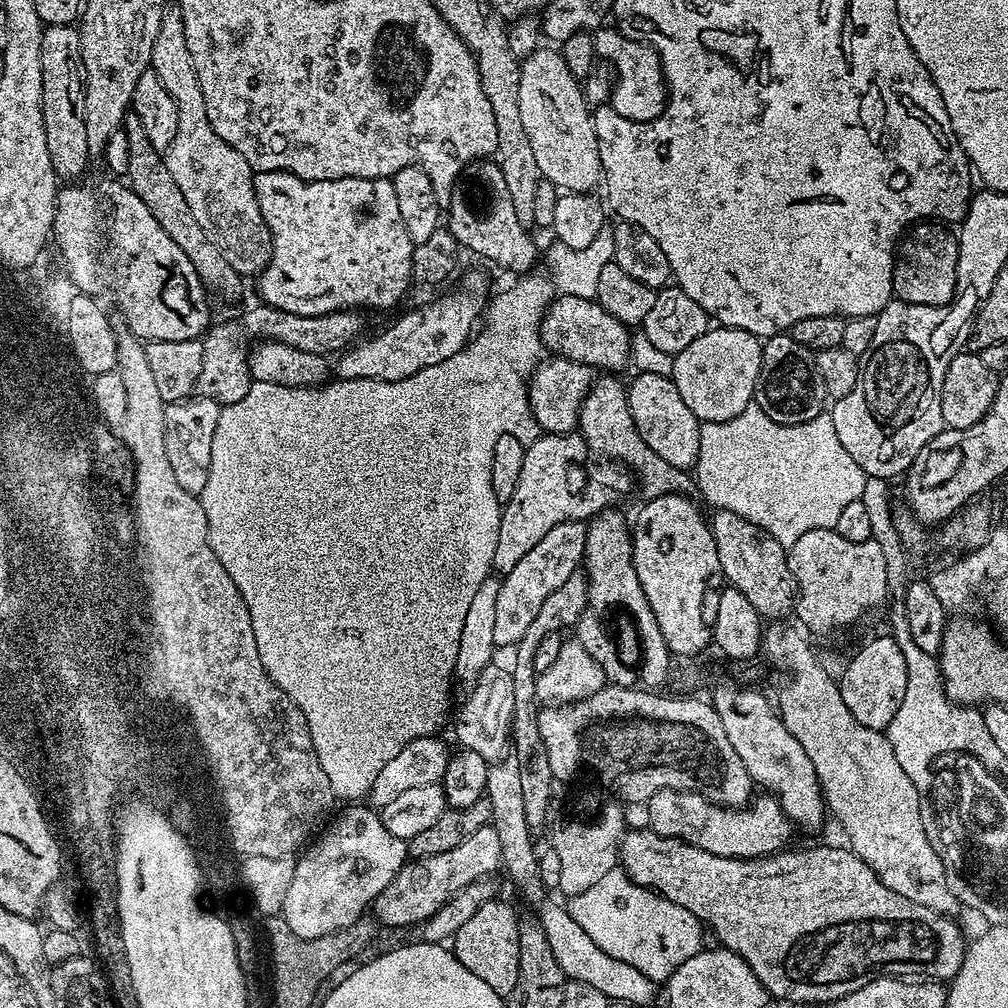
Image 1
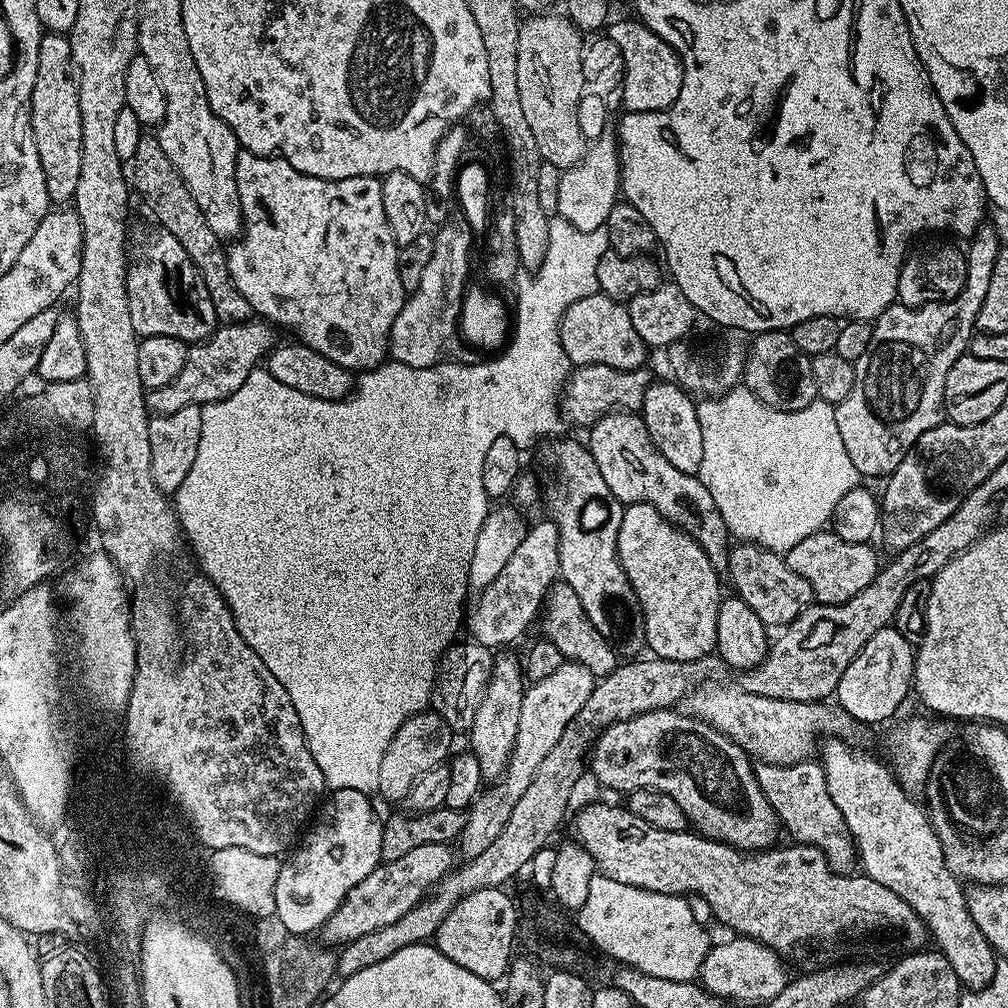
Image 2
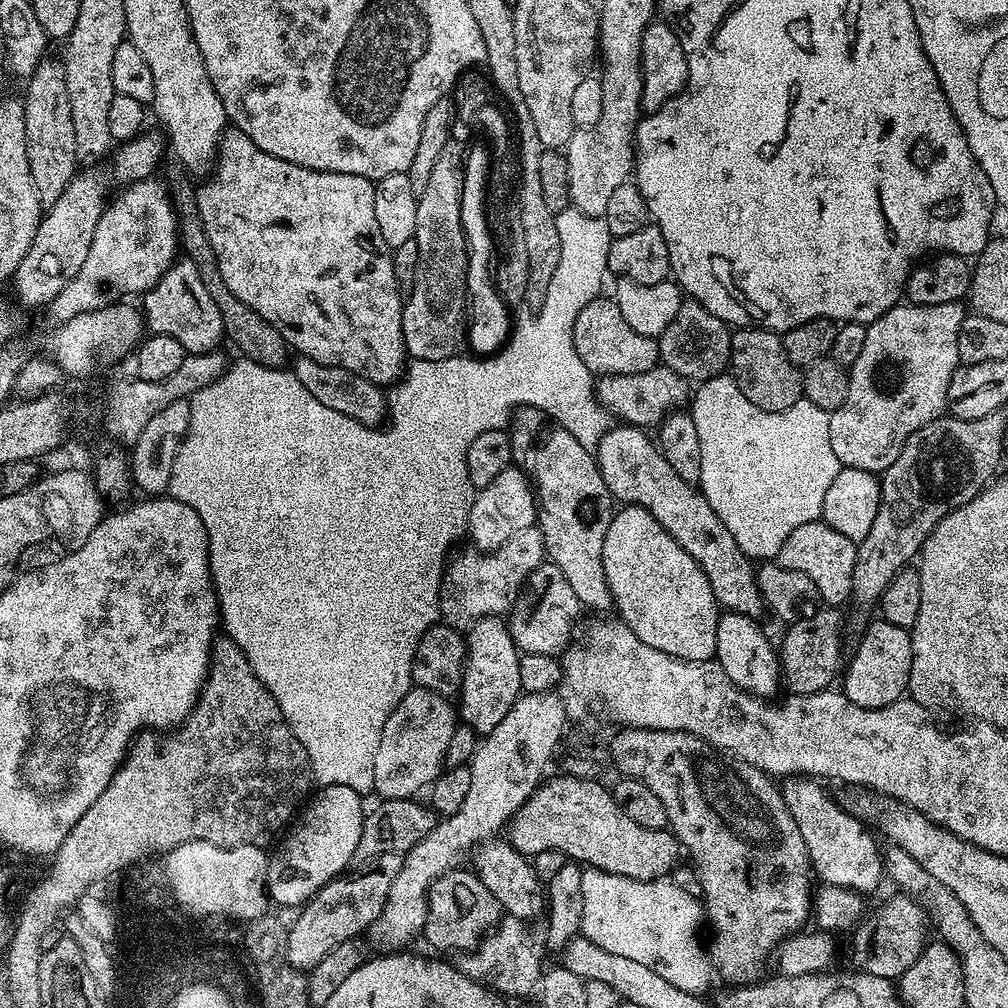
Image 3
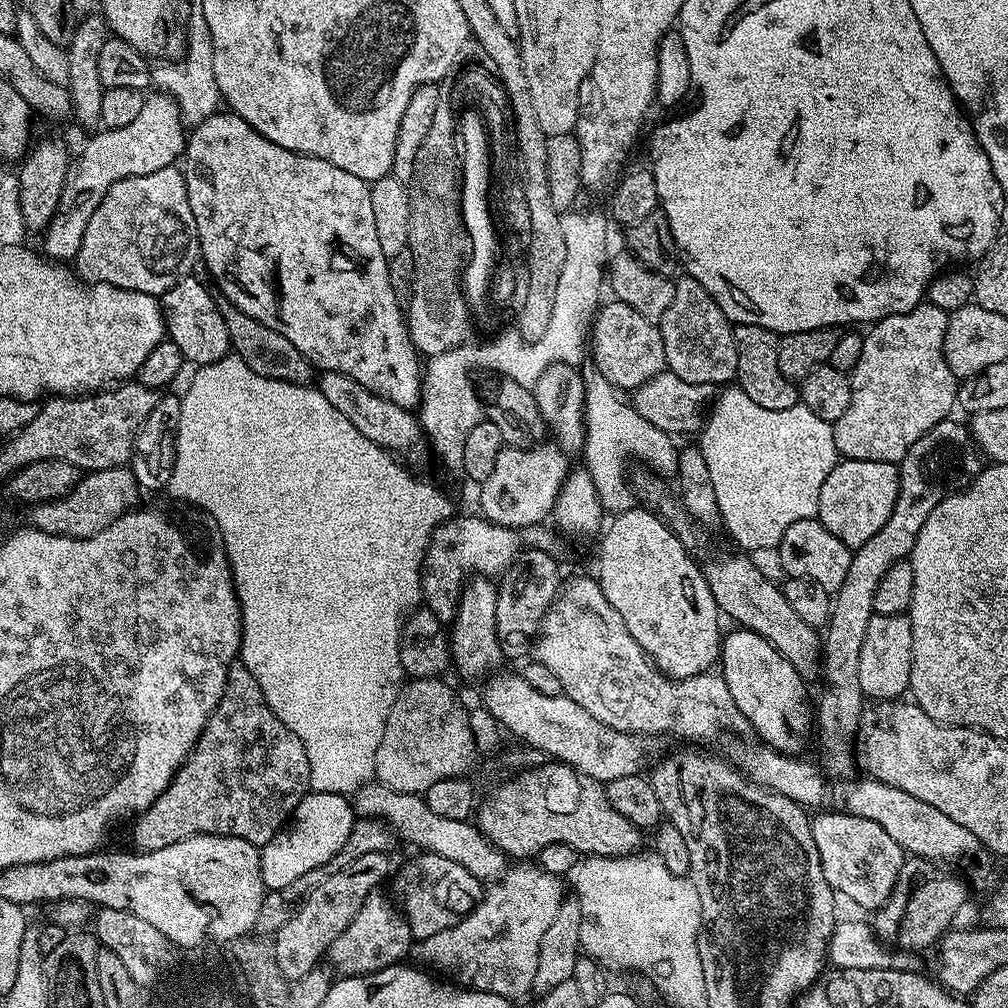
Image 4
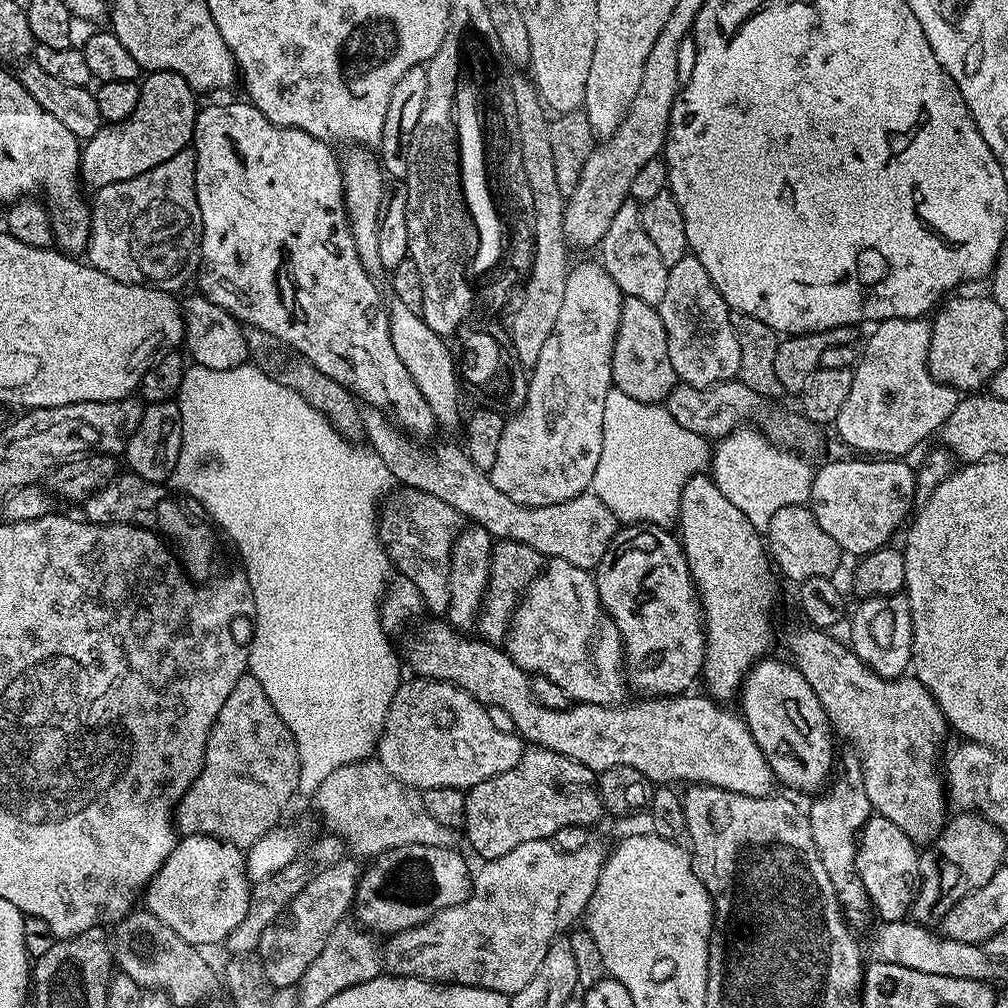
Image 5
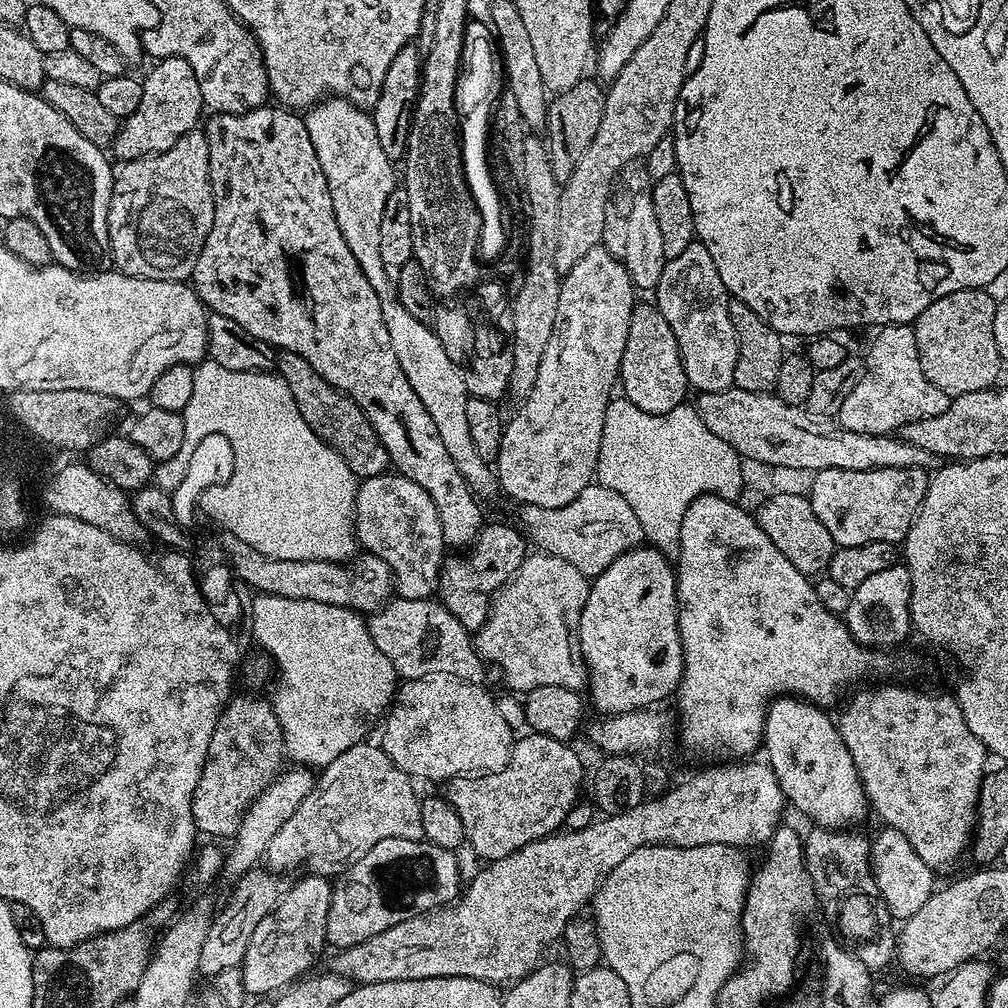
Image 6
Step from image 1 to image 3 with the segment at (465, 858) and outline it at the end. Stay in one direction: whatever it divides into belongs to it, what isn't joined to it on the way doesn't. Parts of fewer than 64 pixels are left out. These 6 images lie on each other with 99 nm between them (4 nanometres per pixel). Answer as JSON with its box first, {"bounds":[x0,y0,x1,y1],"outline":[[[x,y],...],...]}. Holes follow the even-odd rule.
{"bounds":[286,853,403,970],"outline":[[[398,853],[382,854],[365,863],[360,868],[361,872],[356,872],[353,876],[341,874],[321,888],[299,909],[300,917],[293,924],[291,922],[287,925],[286,954],[289,962],[298,969],[311,970],[318,966],[330,950],[334,950],[334,946],[367,933],[368,927],[382,914],[390,886],[394,886],[394,878],[403,861],[403,855]]]}

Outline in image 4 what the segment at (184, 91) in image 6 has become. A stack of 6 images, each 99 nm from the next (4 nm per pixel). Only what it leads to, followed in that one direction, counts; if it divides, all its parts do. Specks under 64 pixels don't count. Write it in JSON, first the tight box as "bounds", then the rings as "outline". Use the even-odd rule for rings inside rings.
{"bounds":[42,90,186,262],"outline":[[[159,90],[153,91],[153,93],[154,93],[153,96],[151,96],[151,94],[145,95],[144,105],[142,106],[142,110],[139,111],[138,115],[136,115],[136,117],[134,118],[134,122],[130,122],[130,126],[122,126],[121,128],[104,128],[103,130],[97,131],[95,134],[92,134],[92,135],[97,134],[97,136],[90,137],[89,140],[85,142],[84,149],[82,149],[81,152],[77,154],[77,156],[75,153],[74,159],[71,161],[71,163],[69,163],[69,166],[68,166],[68,173],[66,174],[66,182],[62,182],[62,198],[58,198],[58,210],[54,210],[54,218],[50,218],[50,226],[42,234],[42,240],[44,240],[44,248],[42,247],[42,252],[43,252],[43,255],[45,257],[47,257],[47,259],[49,261],[52,261],[52,262],[75,261],[76,255],[78,254],[78,250],[82,246],[82,234],[86,234],[86,222],[90,222],[90,214],[94,214],[94,210],[98,206],[98,202],[102,202],[102,198],[110,190],[110,186],[114,186],[114,182],[118,182],[122,178],[130,178],[131,176],[141,176],[142,174],[154,174],[154,170],[162,170],[163,168],[173,167],[173,165],[175,165],[177,163],[177,161],[179,161],[181,159],[182,153],[184,151],[184,145],[186,143],[186,121],[185,121],[184,117],[181,116],[180,111],[178,110],[178,106],[176,105],[176,103],[174,101],[172,101],[171,96],[169,96]]]}

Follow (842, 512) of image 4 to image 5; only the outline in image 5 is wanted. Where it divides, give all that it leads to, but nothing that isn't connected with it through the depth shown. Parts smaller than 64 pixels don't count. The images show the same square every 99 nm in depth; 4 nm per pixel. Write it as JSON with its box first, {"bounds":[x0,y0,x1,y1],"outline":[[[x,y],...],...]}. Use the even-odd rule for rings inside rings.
{"bounds":[810,458,917,558],"outline":[[[900,458],[854,459],[858,460],[832,460],[815,469],[810,507],[818,526],[838,542],[841,553],[859,558],[885,547],[900,523],[902,528],[909,519],[917,503],[916,473]]]}

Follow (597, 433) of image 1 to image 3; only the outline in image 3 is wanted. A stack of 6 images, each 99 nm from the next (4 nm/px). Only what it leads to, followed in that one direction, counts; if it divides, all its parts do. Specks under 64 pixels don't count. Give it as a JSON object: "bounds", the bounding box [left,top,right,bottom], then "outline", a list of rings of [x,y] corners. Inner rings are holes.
{"bounds":[594,423,766,618],"outline":[[[621,423],[619,427],[609,427],[607,434],[600,439],[599,447],[594,450],[596,465],[600,468],[613,501],[624,506],[633,504],[645,508],[662,526],[662,530],[666,530],[666,534],[670,534],[670,538],[674,538],[674,542],[678,542],[678,546],[682,546],[682,550],[686,550],[686,554],[690,554],[690,558],[698,562],[702,574],[706,574],[706,582],[710,582],[710,590],[721,609],[760,618],[760,615],[766,612],[766,605],[756,581],[757,569],[750,557],[740,549],[738,542],[734,542],[734,534],[730,534],[730,530],[722,526],[722,518],[714,514],[710,502],[706,502],[699,487],[678,478],[670,462],[666,462],[664,453],[654,443],[653,437],[651,440],[647,436],[649,433],[645,429],[625,423]]]}

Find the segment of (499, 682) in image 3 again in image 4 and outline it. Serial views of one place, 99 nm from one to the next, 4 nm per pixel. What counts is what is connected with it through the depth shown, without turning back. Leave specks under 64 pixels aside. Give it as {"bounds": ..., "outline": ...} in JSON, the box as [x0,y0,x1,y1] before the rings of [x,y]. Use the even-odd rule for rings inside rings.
{"bounds":[450,578,502,680],"outline":[[[488,578],[469,579],[460,594],[456,617],[450,622],[450,660],[468,680],[476,680],[495,673],[501,667],[502,653],[496,630],[498,614],[497,585]]]}

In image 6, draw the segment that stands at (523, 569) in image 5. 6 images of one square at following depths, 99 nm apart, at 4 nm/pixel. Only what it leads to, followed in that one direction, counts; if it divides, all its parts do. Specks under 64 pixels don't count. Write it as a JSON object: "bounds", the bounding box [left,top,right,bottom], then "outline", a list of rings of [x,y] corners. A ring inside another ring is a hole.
{"bounds":[438,523,530,634],"outline":[[[485,523],[467,554],[452,554],[440,570],[438,600],[469,633],[475,634],[488,620],[490,601],[511,580],[530,554],[530,544],[519,527]],[[472,552],[472,553],[471,553]],[[468,555],[469,556],[464,556]],[[489,599],[489,600],[488,600]]]}

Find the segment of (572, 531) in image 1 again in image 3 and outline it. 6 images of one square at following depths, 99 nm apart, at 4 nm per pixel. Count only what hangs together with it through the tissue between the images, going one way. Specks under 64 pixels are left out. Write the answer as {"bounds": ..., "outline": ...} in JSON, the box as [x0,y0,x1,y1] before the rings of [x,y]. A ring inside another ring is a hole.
{"bounds":[440,526,546,630],"outline":[[[533,526],[514,534],[514,538],[507,540],[496,552],[478,552],[469,550],[461,556],[453,555],[446,565],[444,581],[440,587],[440,614],[443,623],[457,630],[467,630],[478,620],[485,616],[503,617],[511,613],[513,604],[524,591],[524,584],[528,575],[537,568],[539,564],[545,563],[546,553],[544,550],[544,539],[539,527]]]}

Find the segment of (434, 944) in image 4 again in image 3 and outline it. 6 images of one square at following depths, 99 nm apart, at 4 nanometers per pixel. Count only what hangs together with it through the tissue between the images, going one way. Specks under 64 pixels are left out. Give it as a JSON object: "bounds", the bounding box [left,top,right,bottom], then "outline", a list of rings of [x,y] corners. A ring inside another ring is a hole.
{"bounds":[459,915,546,998],"outline":[[[505,915],[484,937],[479,948],[463,953],[459,957],[460,972],[469,976],[471,980],[477,980],[484,987],[491,988],[493,992],[504,998],[528,996],[531,992],[533,995],[542,979],[546,948],[541,937],[539,940],[528,928],[530,927],[525,921]]]}

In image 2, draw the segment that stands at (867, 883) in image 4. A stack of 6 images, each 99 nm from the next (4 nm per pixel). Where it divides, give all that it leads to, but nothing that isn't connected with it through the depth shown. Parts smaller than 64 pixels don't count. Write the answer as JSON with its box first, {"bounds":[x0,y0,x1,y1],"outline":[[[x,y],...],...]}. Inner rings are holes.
{"bounds":[755,758,858,873],"outline":[[[812,758],[797,764],[760,762],[755,765],[755,769],[758,786],[762,786],[762,794],[766,794],[770,806],[776,811],[776,818],[783,831],[789,832],[797,844],[818,846],[818,850],[826,854],[834,871],[851,873],[858,860],[856,842],[842,818],[842,810],[834,806],[834,798],[830,798],[830,790],[826,790],[823,763]]]}

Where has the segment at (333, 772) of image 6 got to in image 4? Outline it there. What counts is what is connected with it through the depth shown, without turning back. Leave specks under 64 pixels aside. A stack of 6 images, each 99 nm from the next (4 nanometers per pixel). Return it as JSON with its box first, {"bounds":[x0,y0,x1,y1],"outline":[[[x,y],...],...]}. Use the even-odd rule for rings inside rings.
{"bounds":[354,782,508,882],"outline":[[[369,782],[355,793],[354,808],[361,817],[384,821],[399,839],[401,837],[418,846],[417,849],[458,862],[482,882],[499,879],[507,869],[508,862],[504,853],[493,846],[476,825],[471,821],[439,817],[417,793],[398,792],[379,782]]]}

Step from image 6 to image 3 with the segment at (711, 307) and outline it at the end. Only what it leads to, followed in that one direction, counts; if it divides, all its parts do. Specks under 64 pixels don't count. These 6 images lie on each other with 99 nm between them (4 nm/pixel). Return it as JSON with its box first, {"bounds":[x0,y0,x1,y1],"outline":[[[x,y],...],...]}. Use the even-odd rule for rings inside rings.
{"bounds":[658,298,732,382],"outline":[[[688,298],[674,316],[674,322],[658,337],[660,364],[682,374],[689,382],[703,382],[729,371],[732,359],[732,332],[706,306]]]}

